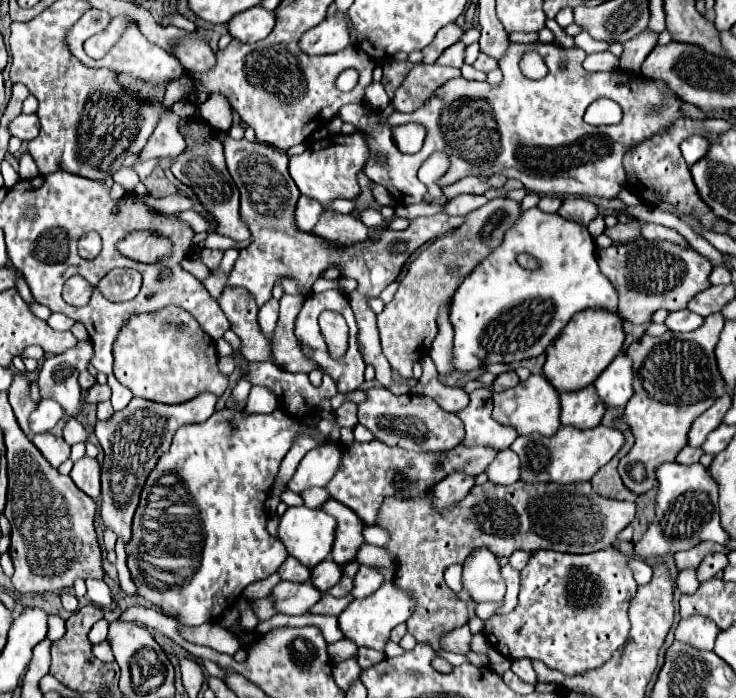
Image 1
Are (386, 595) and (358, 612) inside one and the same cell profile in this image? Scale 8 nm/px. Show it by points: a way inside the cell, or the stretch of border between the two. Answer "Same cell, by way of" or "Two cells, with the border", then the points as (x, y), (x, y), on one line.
Same cell, by way of (375, 611)

